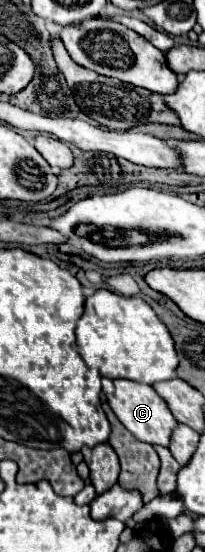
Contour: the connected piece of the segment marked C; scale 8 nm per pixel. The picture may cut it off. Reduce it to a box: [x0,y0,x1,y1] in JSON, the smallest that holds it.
[108,379,178,447]

